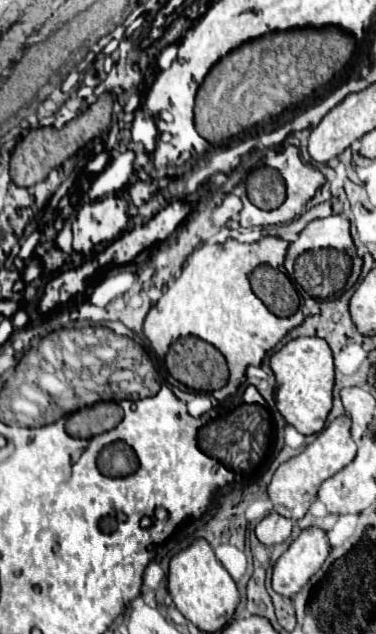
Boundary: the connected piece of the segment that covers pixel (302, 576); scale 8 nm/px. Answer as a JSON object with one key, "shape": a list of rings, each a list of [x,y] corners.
{"shape":[[[310,527],[290,543],[272,567],[272,587],[282,597],[296,595],[322,567],[330,553],[328,537],[322,529]]]}

